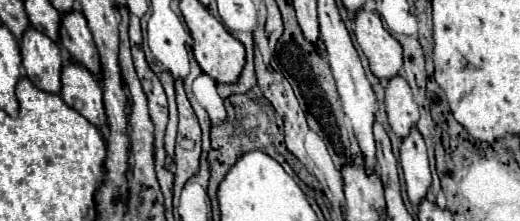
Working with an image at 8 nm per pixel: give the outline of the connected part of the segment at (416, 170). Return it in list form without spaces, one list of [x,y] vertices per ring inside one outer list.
[[[412,126],[408,138],[402,140],[400,164],[402,164],[402,172],[404,172],[404,180],[406,180],[408,198],[412,204],[418,204],[426,196],[426,192],[432,184],[432,176],[430,176],[430,168],[428,168],[426,144],[416,126]]]

